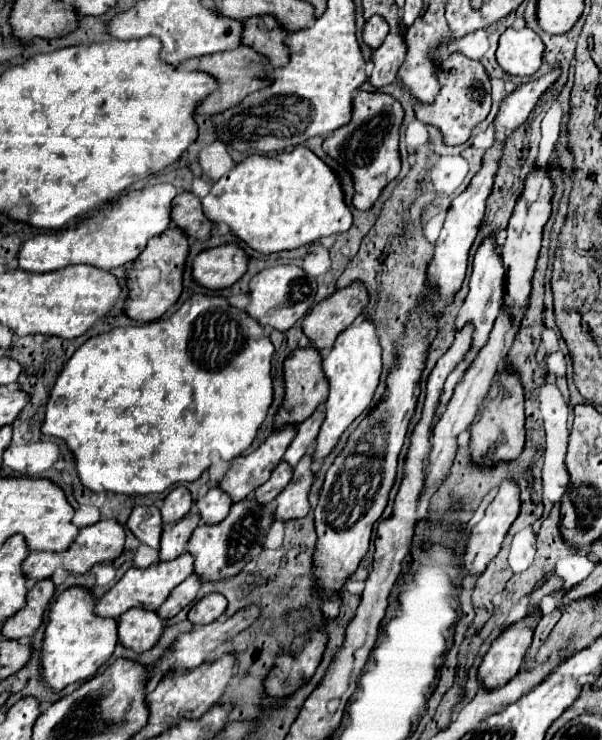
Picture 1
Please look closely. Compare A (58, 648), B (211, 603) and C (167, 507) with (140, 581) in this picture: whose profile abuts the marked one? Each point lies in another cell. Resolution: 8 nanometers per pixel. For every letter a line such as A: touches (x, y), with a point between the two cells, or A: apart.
A: touches (100, 616)
B: apart
C: apart

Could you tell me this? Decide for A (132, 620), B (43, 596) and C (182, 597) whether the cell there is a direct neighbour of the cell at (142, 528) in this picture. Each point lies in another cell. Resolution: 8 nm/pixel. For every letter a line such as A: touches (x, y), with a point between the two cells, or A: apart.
A: apart
B: apart
C: apart

